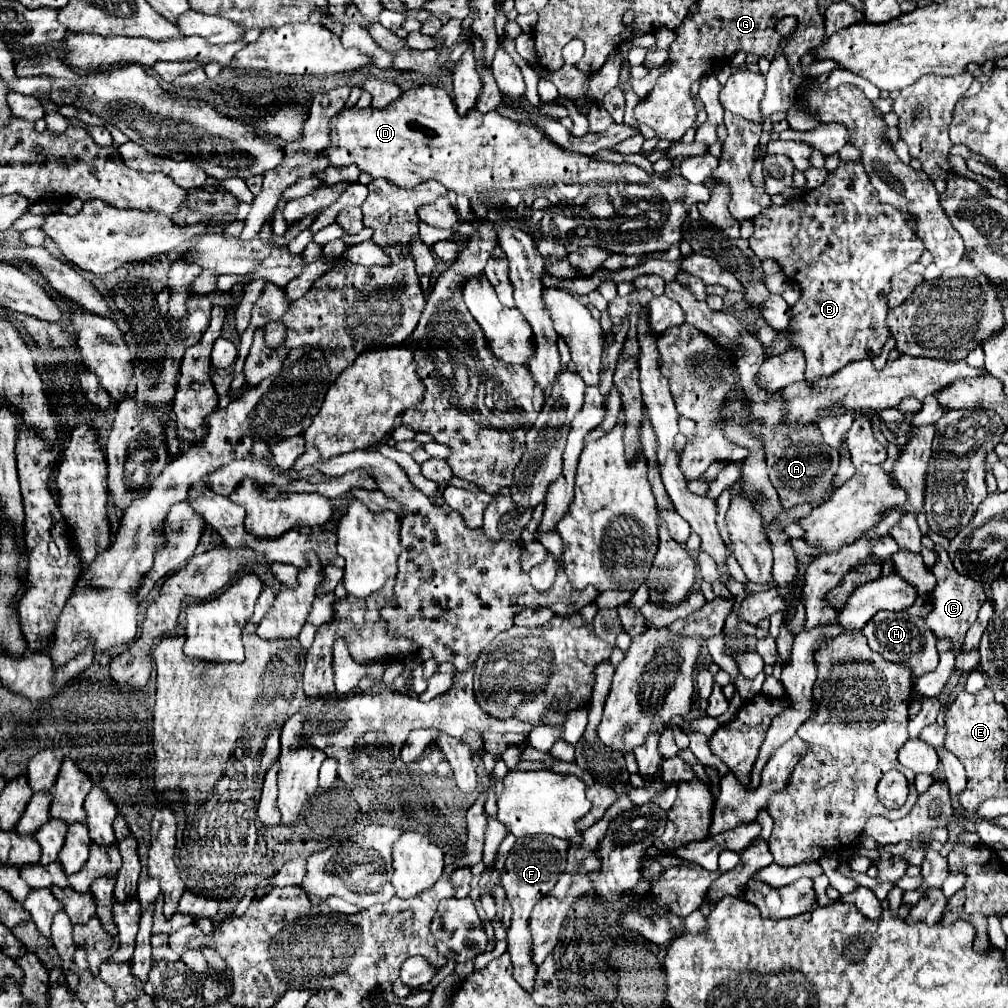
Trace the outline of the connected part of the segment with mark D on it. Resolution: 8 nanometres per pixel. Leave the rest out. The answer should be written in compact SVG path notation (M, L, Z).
M422 85L416 89L410 89L402 93L388 109L374 111L374 109L342 109L340 115L332 117L332 145L336 147L336 155L328 155L330 163L334 167L356 163L362 171L370 173L374 179L388 179L404 189L412 189L418 183L426 181L438 181L446 189L456 191L458 195L466 195L470 199L470 205L476 205L478 191L498 191L498 189L522 189L526 185L554 185L554 183L579 183L590 181L628 181L628 183L652 183L656 181L656 189L662 193L662 197L670 205L698 205L702 201L708 201L710 191L704 185L692 185L690 181L684 181L684 177L676 173L646 173L640 167L628 163L609 163L594 159L592 155L584 155L578 151L568 151L558 147L554 141L550 141L542 131L538 131L534 125L524 125L510 121L506 117L500 117L496 111L480 113L470 111L466 117L458 117L456 107L450 101L450 95L434 85Z

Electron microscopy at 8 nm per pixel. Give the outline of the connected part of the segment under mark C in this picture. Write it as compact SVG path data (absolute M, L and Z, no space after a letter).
M936 545L936 549L938 549L938 561L932 567L932 573L936 575L936 587L930 593L932 611L924 617L924 621L926 621L928 629L932 629L932 633L938 639L948 637L952 641L952 653L958 655L958 653L962 653L966 631L972 627L972 623L976 621L978 609L986 601L986 591L984 591L984 585L982 583L978 583L978 581L970 579L968 575L962 575L962 573L958 573L954 569L948 553L940 545Z

